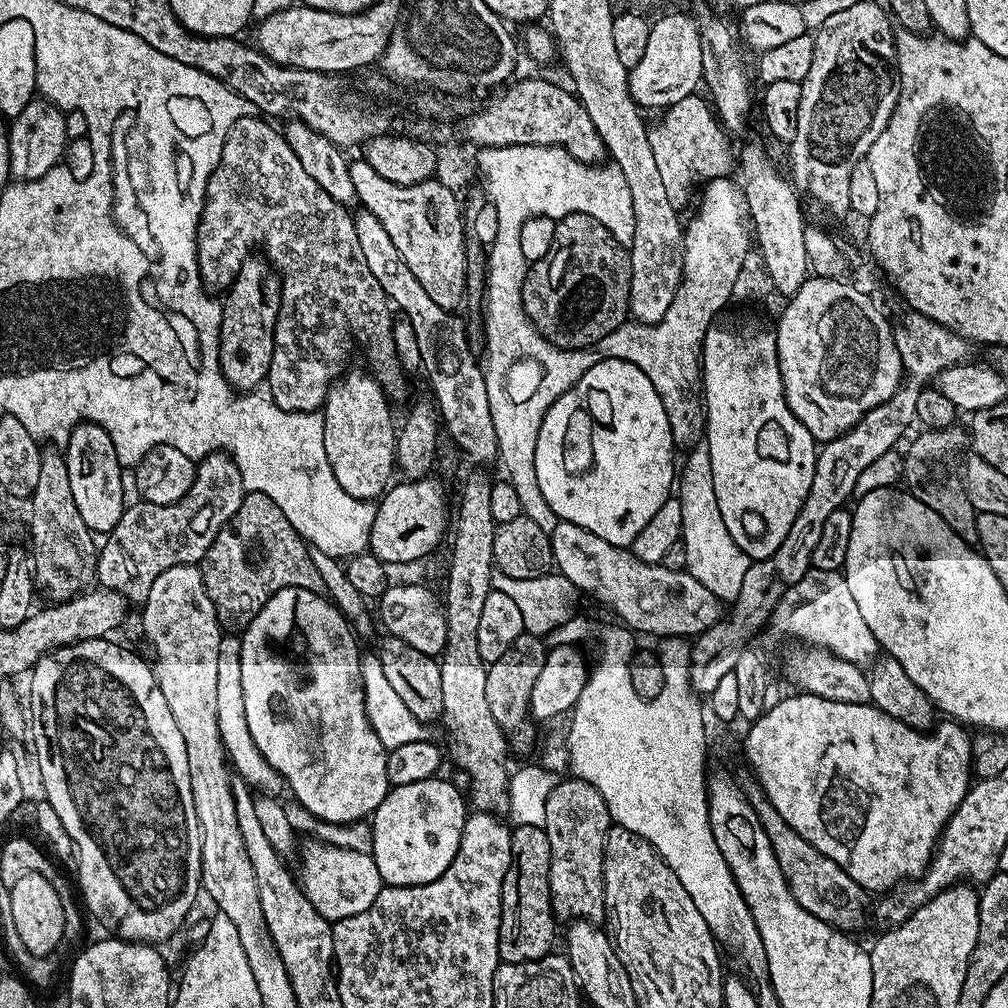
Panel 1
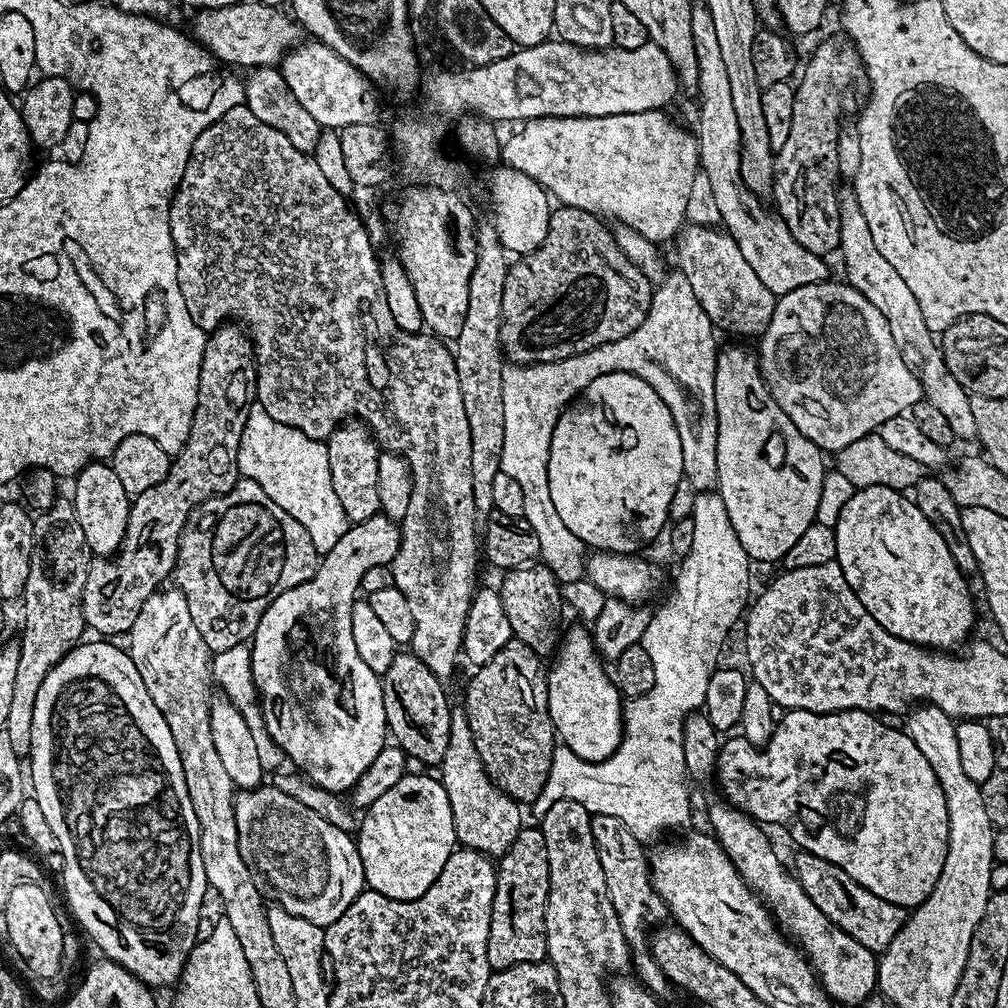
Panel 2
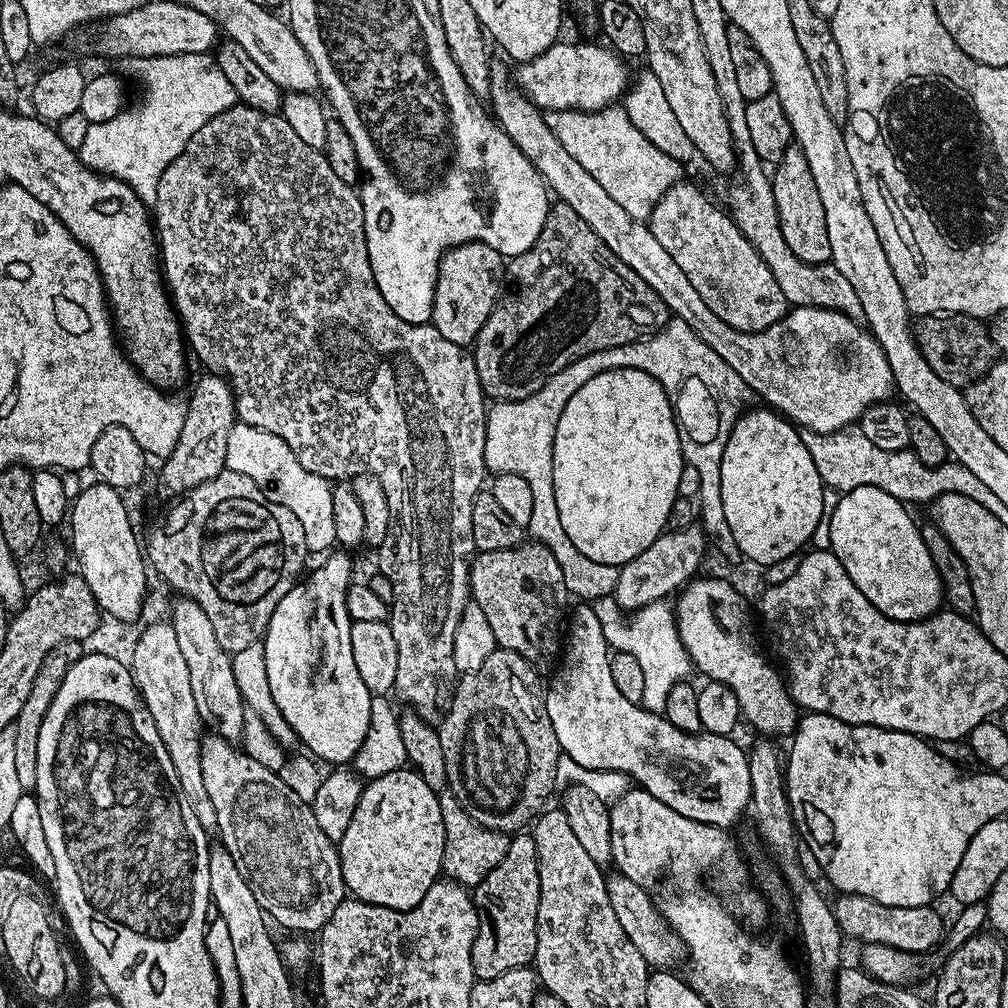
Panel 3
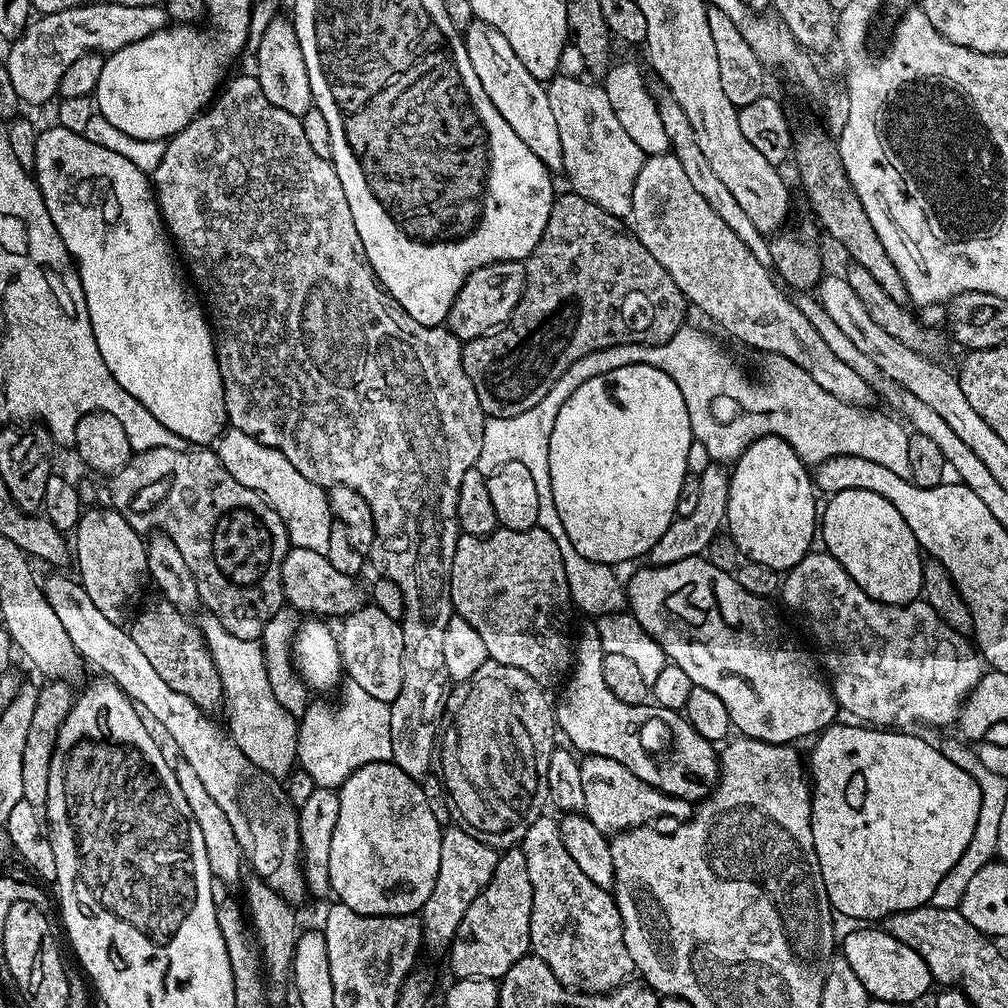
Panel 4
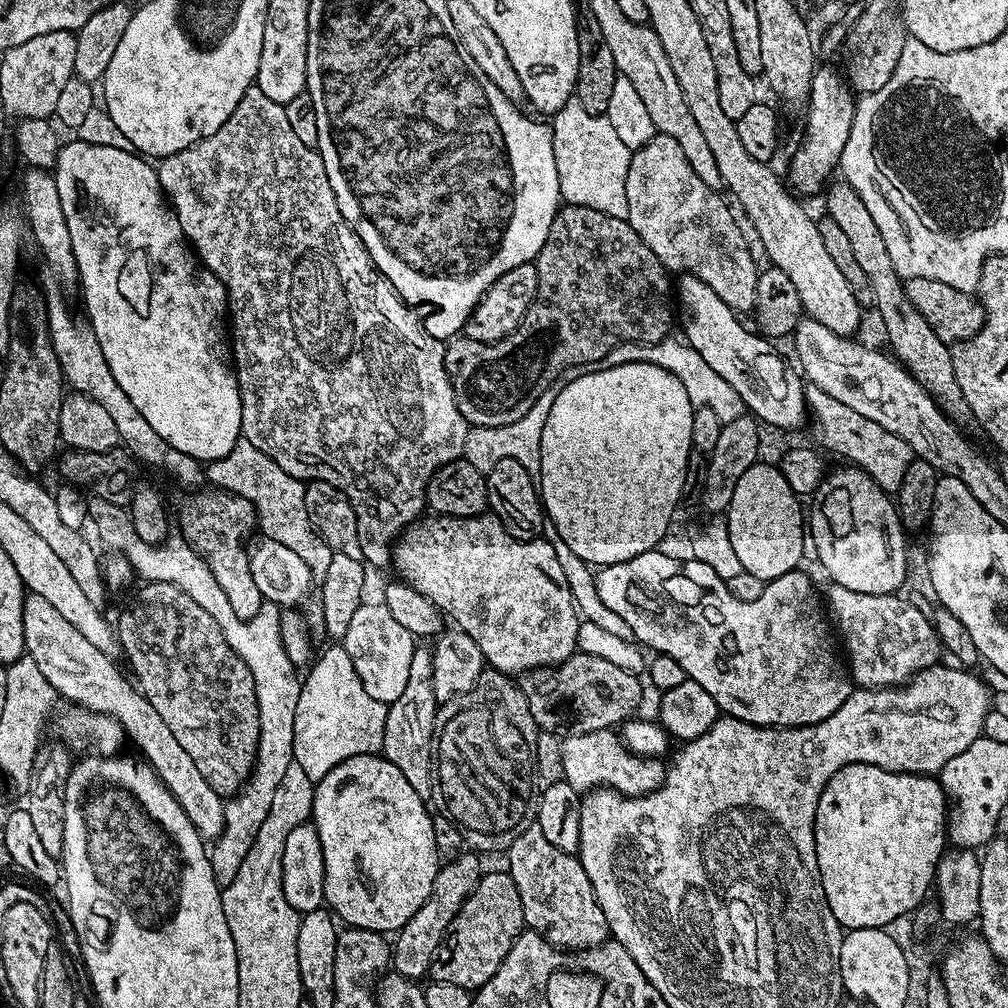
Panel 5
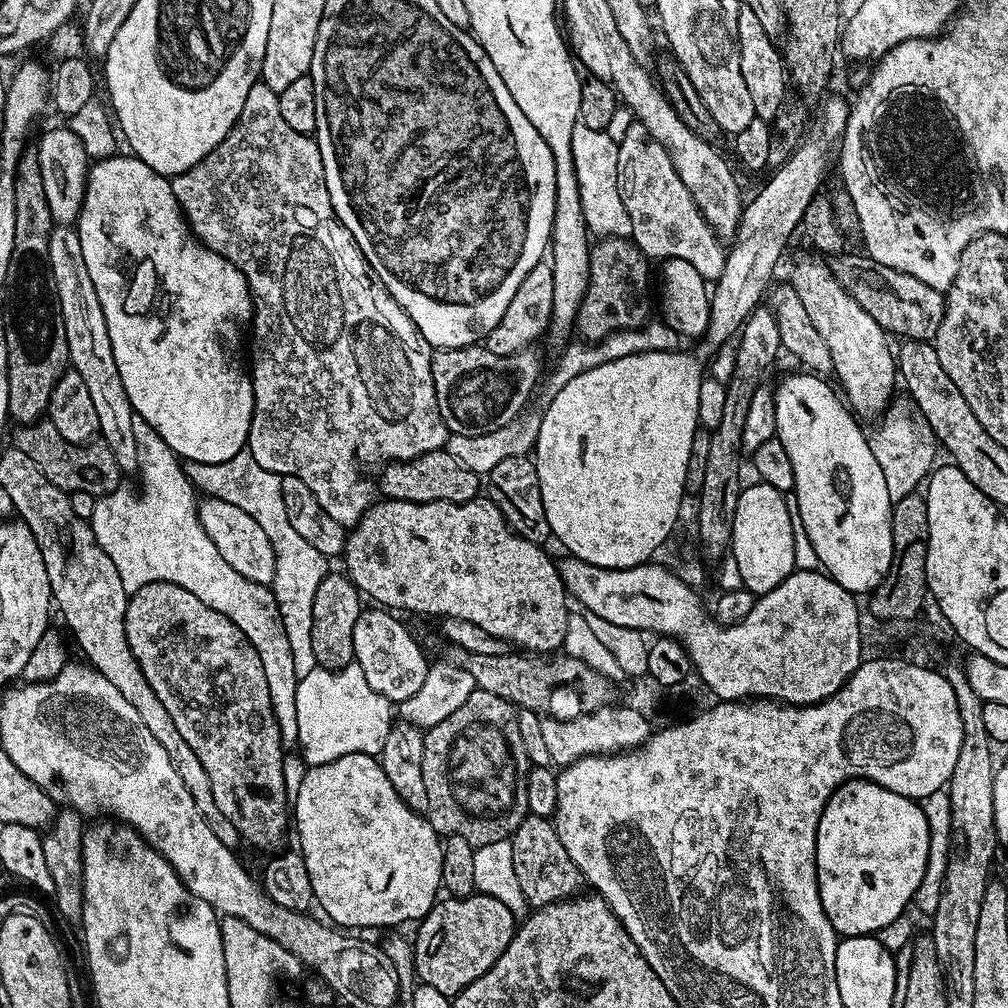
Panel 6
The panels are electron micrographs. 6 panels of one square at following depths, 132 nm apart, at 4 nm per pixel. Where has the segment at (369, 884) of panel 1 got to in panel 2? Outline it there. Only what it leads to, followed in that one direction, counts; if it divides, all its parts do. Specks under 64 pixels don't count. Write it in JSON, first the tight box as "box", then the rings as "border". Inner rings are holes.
{"box":[234,787,365,929],"border":[[[268,787],[237,791],[234,818],[238,822],[238,848],[242,850],[242,858],[256,877],[263,895],[273,905],[325,929],[338,918],[342,918],[354,898],[358,898],[358,894],[365,891],[362,858],[358,854],[358,846],[351,835],[347,836],[338,825],[331,824],[322,813],[315,812],[298,797],[291,796],[280,788]]]}

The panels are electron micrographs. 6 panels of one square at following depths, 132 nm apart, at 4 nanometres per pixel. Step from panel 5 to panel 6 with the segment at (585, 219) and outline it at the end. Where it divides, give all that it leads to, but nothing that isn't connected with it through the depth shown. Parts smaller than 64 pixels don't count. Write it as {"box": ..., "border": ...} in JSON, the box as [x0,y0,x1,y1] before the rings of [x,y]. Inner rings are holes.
{"box":[433,236,654,436],"border":[[[605,236],[591,245],[588,289],[575,326],[585,341],[595,342],[612,332],[641,328],[649,323],[648,311],[651,308],[653,311],[654,300],[648,297],[648,264],[649,257],[631,239]],[[479,343],[471,344],[469,348],[442,348],[433,351],[434,394],[438,398],[438,410],[446,422],[449,433],[467,436],[486,434],[493,432],[495,428],[506,426],[511,420],[521,415],[529,407],[528,399],[531,398],[532,391],[535,388],[537,391],[542,380],[542,374],[540,378],[540,356],[532,351],[536,350],[525,350],[503,356],[502,354],[490,354],[490,350]]]}

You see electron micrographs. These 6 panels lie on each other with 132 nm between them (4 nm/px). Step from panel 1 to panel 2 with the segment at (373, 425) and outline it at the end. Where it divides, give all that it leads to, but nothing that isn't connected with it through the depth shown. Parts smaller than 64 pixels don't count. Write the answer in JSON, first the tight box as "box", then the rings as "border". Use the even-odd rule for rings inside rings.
{"box":[326,418,381,524],"border":[[[349,418],[339,428],[334,429],[326,443],[334,494],[338,494],[338,503],[342,505],[346,518],[349,522],[357,524],[377,515],[380,512],[377,480],[381,449],[368,425],[355,418]]]}

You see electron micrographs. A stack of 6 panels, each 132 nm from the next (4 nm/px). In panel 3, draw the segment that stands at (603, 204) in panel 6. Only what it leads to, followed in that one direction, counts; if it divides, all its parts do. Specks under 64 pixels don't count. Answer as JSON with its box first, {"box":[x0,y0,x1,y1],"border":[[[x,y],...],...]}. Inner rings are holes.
{"box":[547,106,683,221],"border":[[[622,106],[599,108],[597,112],[552,112],[547,122],[562,146],[582,162],[582,170],[590,170],[590,174],[598,178],[602,190],[606,190],[606,194],[610,194],[610,198],[614,198],[614,202],[635,220],[645,221],[650,217],[662,194],[681,179],[683,165],[658,150],[634,126]]]}

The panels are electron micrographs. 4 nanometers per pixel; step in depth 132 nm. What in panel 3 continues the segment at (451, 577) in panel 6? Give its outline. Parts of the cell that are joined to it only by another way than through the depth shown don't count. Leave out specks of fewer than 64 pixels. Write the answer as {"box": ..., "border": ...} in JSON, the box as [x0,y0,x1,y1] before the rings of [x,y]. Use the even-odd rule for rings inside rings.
{"box":[468,542,570,674],"border":[[[521,542],[510,550],[476,552],[468,569],[468,590],[474,603],[486,610],[486,618],[490,621],[490,630],[494,630],[497,645],[514,650],[514,654],[522,654],[522,658],[529,660],[537,672],[544,674],[548,667],[551,669],[557,663],[562,652],[562,625],[566,620],[570,593],[566,578],[562,578],[562,566],[558,566],[558,558],[554,558],[552,551],[544,544],[528,543]]]}

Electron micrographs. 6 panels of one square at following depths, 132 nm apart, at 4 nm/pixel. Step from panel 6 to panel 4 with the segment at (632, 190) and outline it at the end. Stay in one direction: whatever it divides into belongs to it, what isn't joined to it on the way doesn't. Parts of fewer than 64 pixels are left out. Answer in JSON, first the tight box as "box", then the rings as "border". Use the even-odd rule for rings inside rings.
{"box":[630,151,878,408],"border":[[[671,151],[649,155],[638,172],[638,178],[634,178],[630,224],[642,246],[646,246],[646,250],[650,250],[650,254],[662,262],[666,274],[674,278],[678,290],[682,290],[689,305],[693,309],[701,308],[734,339],[741,340],[748,348],[790,358],[790,362],[802,366],[802,370],[806,370],[810,378],[822,386],[822,390],[847,404],[870,408],[877,402],[878,396],[873,388],[862,380],[861,375],[854,374],[845,363],[838,360],[837,355],[822,342],[821,335],[810,326],[809,319],[802,316],[798,306],[794,306],[791,295],[781,287],[777,277],[769,268],[762,266],[762,262],[750,254],[750,250],[746,250],[746,242],[742,242],[742,238],[738,238],[738,234],[734,234],[734,230],[730,230],[730,226],[726,226],[726,222],[714,214],[710,202],[706,202],[706,198],[694,190],[682,170],[682,162],[678,162]]]}

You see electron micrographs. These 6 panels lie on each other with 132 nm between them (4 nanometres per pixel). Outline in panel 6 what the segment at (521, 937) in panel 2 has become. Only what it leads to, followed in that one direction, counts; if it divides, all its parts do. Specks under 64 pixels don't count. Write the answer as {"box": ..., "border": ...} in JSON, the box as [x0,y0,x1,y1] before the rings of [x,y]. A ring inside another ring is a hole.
{"box":[414,894,517,998],"border":[[[473,894],[441,899],[417,927],[420,929],[414,939],[414,967],[419,983],[434,986],[434,990],[442,990],[449,998],[456,996],[502,958],[517,927],[517,915],[498,898]]]}

